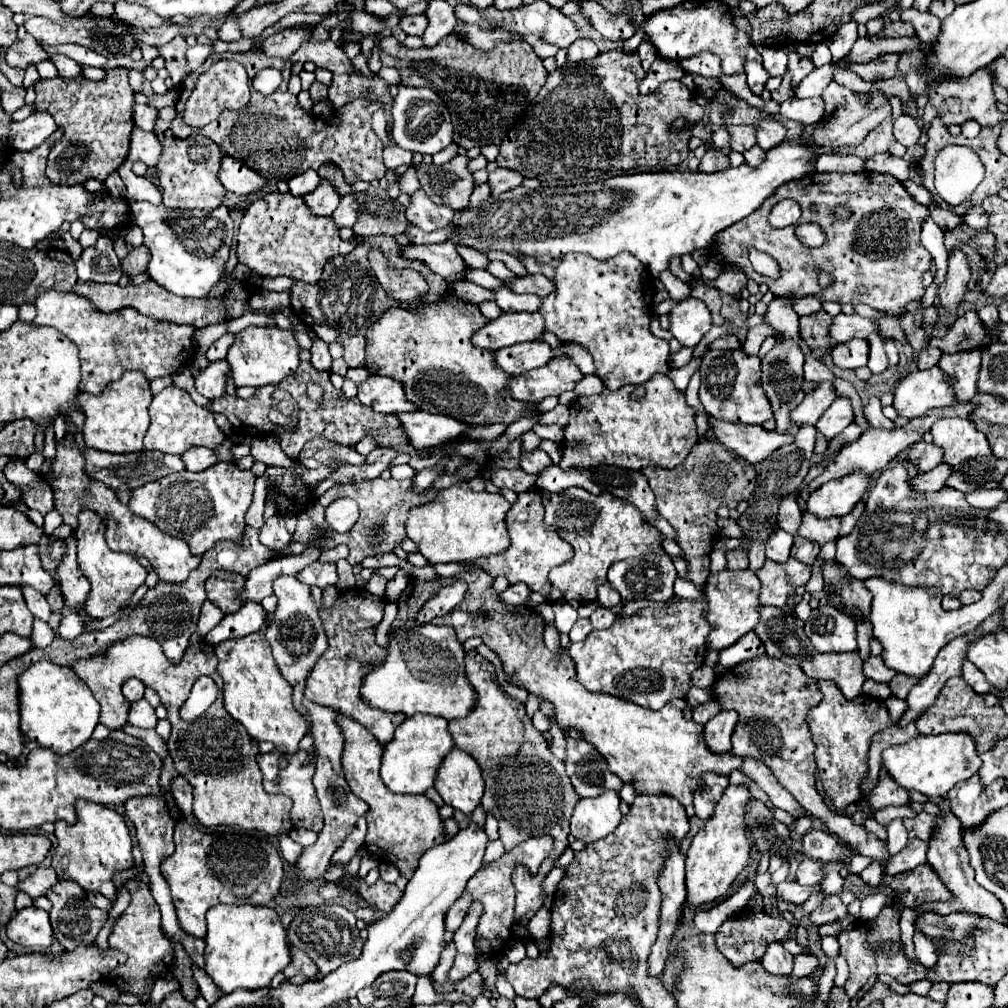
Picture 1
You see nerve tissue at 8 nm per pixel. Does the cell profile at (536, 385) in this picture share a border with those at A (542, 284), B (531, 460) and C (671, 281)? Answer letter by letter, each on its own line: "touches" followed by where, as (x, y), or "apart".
A: apart
B: apart
C: apart

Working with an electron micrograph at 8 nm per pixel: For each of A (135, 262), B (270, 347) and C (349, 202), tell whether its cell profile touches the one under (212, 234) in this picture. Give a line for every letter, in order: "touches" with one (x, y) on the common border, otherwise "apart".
A: touches (148, 254)
B: apart
C: apart

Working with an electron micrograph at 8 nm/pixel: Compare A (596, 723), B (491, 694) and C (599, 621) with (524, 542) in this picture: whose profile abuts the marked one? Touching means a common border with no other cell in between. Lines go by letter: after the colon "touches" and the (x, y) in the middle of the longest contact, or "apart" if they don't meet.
A: touches (487, 572)
B: apart
C: apart

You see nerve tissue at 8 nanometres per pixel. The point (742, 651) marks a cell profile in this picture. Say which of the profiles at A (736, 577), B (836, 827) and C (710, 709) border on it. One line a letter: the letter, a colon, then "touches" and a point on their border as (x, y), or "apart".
A: touches (736, 641)
B: touches (746, 661)
C: apart

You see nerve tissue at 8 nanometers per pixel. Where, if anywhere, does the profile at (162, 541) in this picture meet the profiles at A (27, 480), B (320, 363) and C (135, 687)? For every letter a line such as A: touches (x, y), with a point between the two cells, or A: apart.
A: touches (53, 494)
B: apart
C: apart

